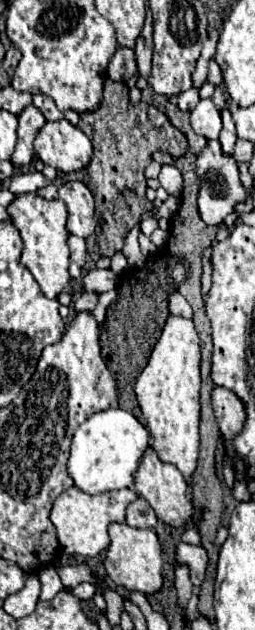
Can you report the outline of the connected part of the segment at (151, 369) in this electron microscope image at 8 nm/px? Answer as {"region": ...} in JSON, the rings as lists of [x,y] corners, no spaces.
{"region":[[[171,315],[149,357],[147,367],[135,383],[141,413],[147,421],[149,433],[153,435],[153,449],[161,461],[175,465],[187,481],[191,481],[191,475],[197,467],[199,451],[199,363],[199,335],[193,327],[193,321]]]}

